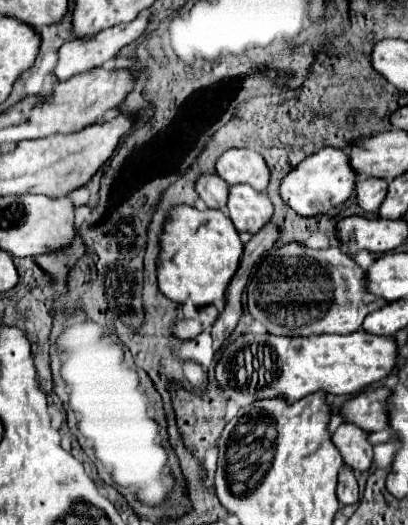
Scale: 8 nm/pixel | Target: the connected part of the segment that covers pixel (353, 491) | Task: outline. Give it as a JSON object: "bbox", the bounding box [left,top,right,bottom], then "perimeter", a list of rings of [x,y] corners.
{"bbox":[337,467,359,505],"perimeter":[[[347,467],[341,469],[339,473],[339,485],[337,485],[337,499],[343,505],[353,505],[359,501],[359,487],[357,487],[357,479],[355,473]]]}

